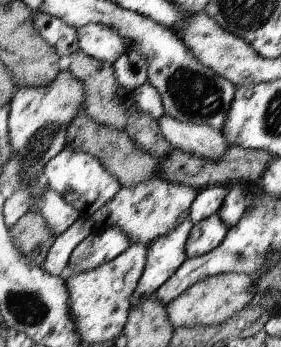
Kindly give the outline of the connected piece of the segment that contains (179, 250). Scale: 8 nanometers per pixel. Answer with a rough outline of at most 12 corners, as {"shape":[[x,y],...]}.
{"shape":[[194,224],[147,245],[147,262],[131,307],[156,294],[187,260]]}

